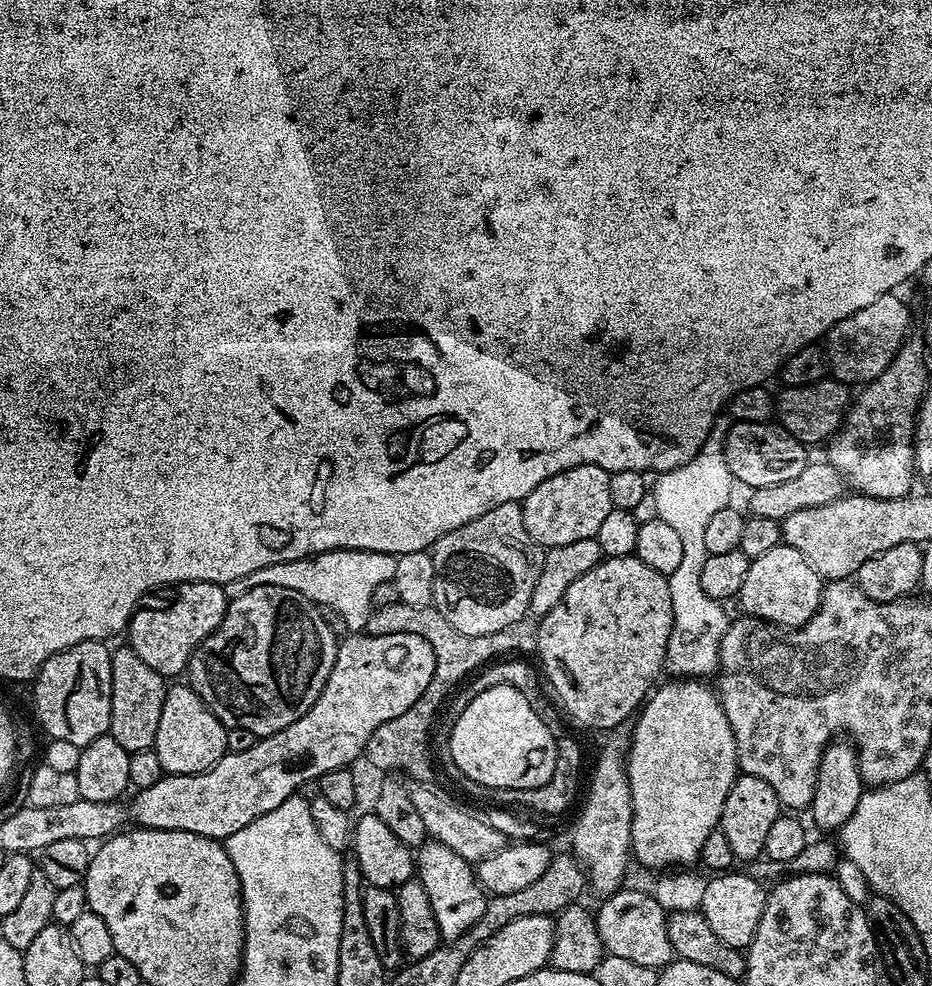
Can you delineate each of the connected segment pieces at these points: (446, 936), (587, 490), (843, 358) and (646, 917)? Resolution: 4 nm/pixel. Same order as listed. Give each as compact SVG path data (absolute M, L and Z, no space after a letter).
M431 838L425 840L420 848L415 849L414 872L430 898L441 941L456 940L466 934L466 930L470 930L470 926L474 926L478 918L482 918L489 897L476 879L475 867L469 864L466 858L454 854L450 846L442 846L442 842Z
M583 464L574 466L554 478L546 478L522 501L526 534L547 550L566 546L569 542L582 542L582 538L595 538L598 526L610 514L610 474L602 466Z
M889 294L878 298L878 302L870 302L870 306L850 314L850 318L842 318L842 322L828 331L826 351L830 372L840 383L863 386L877 380L886 366L890 366L904 341L909 339L908 323L912 316L898 297L899 295Z
M621 887L603 901L604 905L595 909L598 938L602 938L605 953L618 958L627 958L637 966L665 968L672 963L674 953L668 933L669 913L654 900L648 892Z

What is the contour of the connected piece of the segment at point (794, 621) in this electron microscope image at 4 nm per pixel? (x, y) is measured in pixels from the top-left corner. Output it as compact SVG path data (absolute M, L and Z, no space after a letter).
M782 542L774 546L774 550L762 554L762 558L749 563L738 603L744 607L747 615L756 616L778 628L801 628L820 609L824 585L825 581L821 580L814 566L810 566L810 562L806 562L806 558L802 558L794 546Z

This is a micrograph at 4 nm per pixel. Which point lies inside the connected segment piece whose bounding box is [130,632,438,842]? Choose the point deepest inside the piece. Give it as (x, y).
(374, 678)

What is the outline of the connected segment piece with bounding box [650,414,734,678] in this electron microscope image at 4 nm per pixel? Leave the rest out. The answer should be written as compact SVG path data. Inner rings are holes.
M716 417L712 432L699 454L690 462L655 477L650 488L650 504L656 507L655 519L667 522L678 533L682 541L682 563L674 574L670 574L670 606L672 607L672 629L664 663L667 671L676 678L704 678L707 672L715 673L720 666L720 643L730 623L724 613L725 605L710 598L702 590L702 566L706 566L706 525L718 510L733 503L734 481L730 466L726 466L724 439L728 433L729 417Z

